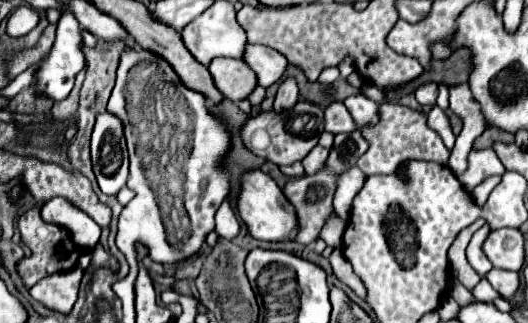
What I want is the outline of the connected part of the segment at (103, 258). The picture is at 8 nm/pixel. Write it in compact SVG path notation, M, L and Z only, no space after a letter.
M97 244L97 246L93 248L93 260L91 260L91 264L93 264L93 266L111 266L113 270L117 270L117 268L119 268L117 260L115 260L115 258L111 258L111 256L103 250L103 246L101 246L101 244Z

